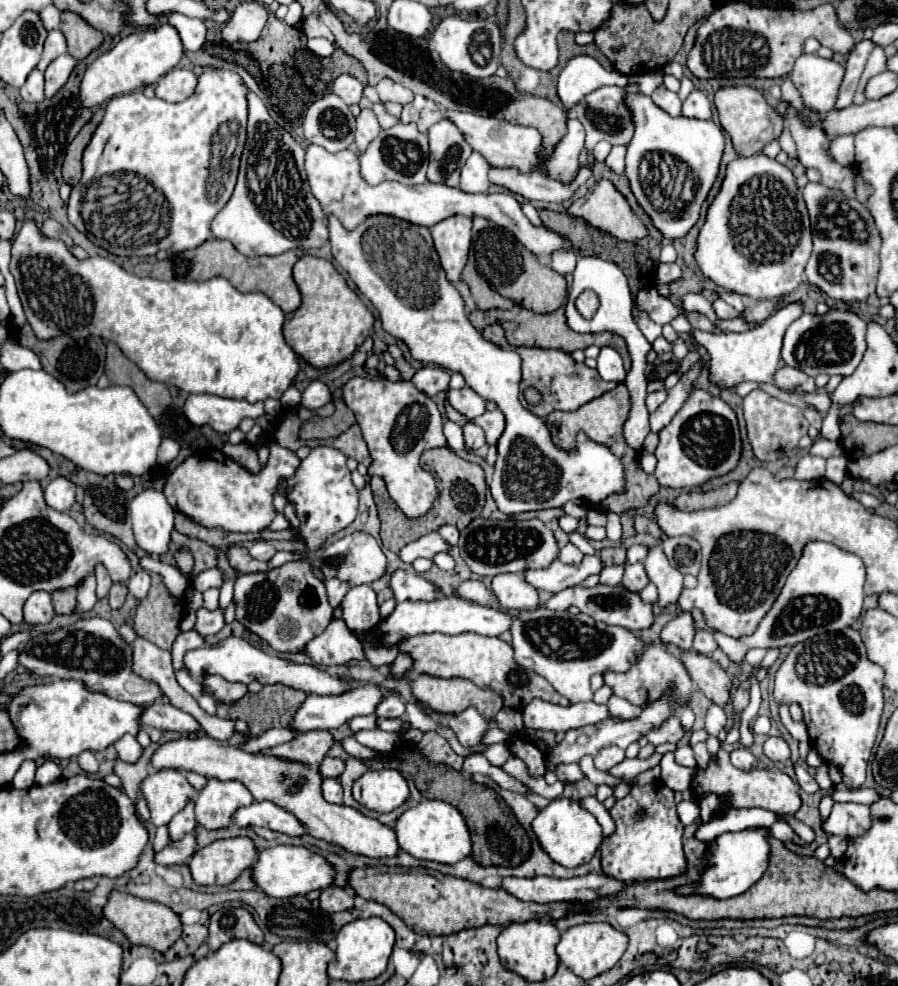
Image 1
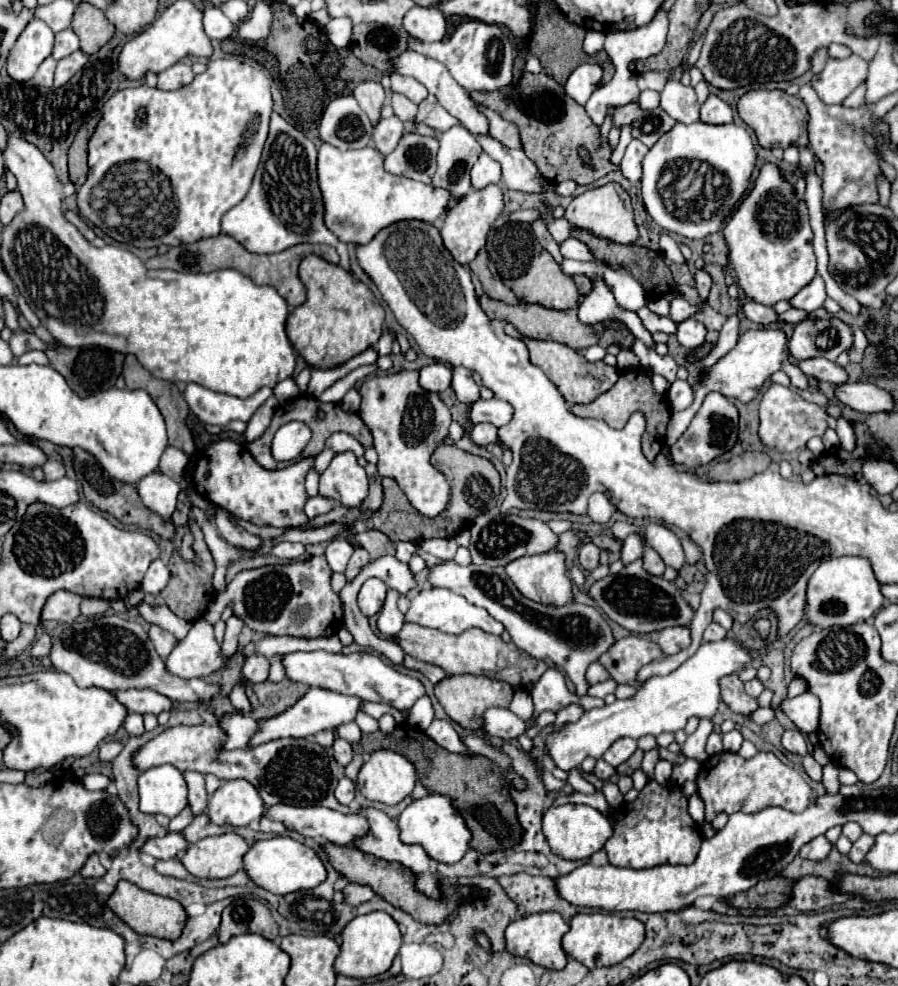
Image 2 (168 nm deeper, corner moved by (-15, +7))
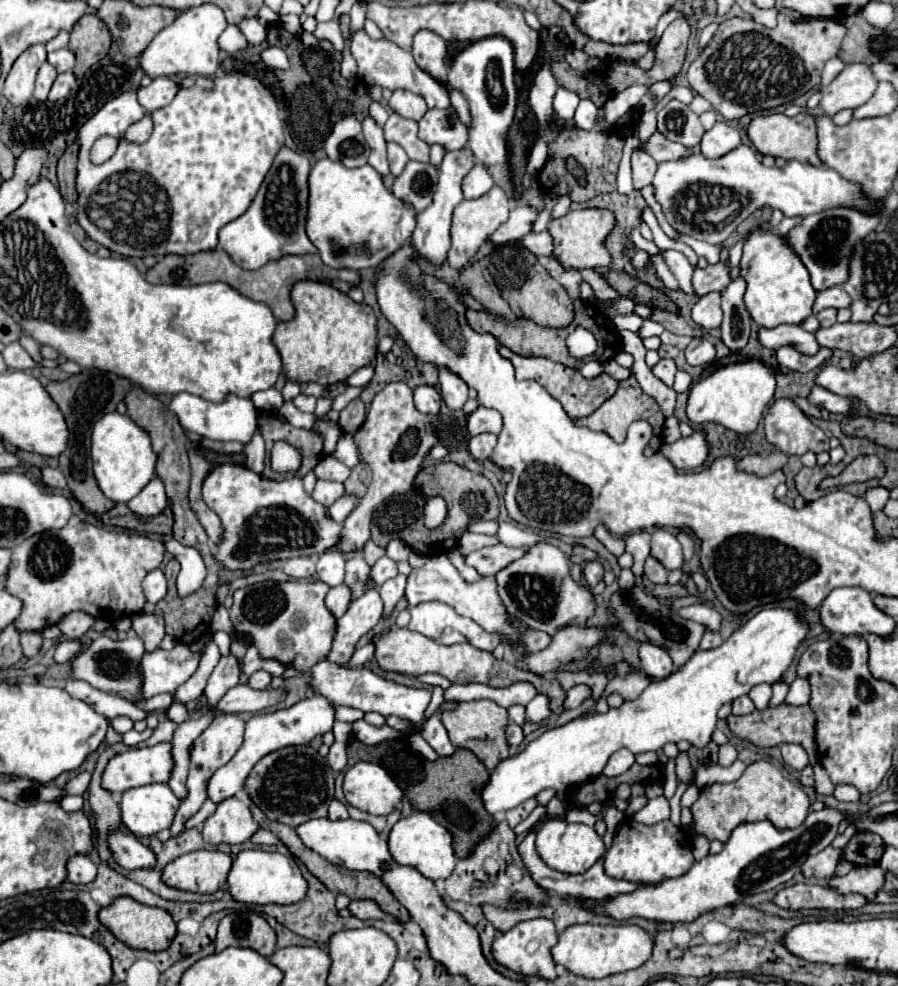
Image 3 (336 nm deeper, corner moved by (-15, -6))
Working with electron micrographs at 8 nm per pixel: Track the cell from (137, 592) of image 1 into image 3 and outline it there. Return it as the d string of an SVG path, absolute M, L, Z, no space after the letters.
M153 569L147 573L147 577L143 579L143 591L149 603L157 603L165 597L167 593L167 581L161 569Z

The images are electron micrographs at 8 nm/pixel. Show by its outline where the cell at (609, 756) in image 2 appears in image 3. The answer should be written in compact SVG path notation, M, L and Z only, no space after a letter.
M619 749L609 757L609 761L603 769L603 775L617 777L619 773L625 773L633 763L635 763L635 755L629 749Z

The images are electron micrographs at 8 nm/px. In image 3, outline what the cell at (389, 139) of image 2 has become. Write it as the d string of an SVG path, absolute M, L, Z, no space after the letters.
M387 143L387 157L389 157L389 165L391 165L391 173L393 177L399 177L409 161L405 149L401 145L395 145L395 143Z

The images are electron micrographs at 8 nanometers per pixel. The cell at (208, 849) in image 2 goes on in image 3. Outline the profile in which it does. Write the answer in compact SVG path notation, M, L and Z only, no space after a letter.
M193 851L167 863L161 871L165 885L193 891L193 893L215 893L225 885L231 869L231 855L221 851Z

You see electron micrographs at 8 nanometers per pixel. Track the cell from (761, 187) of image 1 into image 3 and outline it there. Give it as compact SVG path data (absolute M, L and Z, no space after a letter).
M753 229L745 247L743 247L743 259L741 259L741 275L747 281L745 291L745 305L751 317L759 327L773 329L779 325L799 325L809 315L813 315L813 301L815 301L815 289L809 283L807 269L803 269L803 263L791 249L787 249L783 237L771 233L769 229Z

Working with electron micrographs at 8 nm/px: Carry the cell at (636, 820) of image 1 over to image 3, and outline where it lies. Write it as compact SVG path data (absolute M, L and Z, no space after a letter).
M633 819L625 823L615 833L611 849L605 853L605 873L615 879L627 879L635 883L659 883L663 879L679 877L691 869L695 863L691 853L691 839L683 829L675 827L671 821L661 821L657 825L643 825Z

